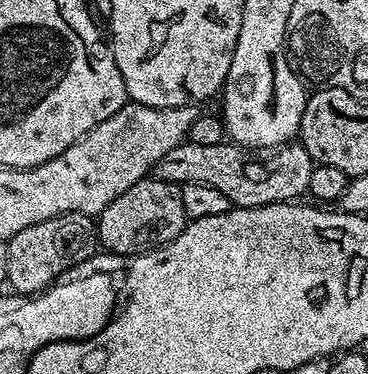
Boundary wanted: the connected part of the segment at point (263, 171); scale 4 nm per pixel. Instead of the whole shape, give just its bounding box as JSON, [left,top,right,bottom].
[152,142,313,208]

